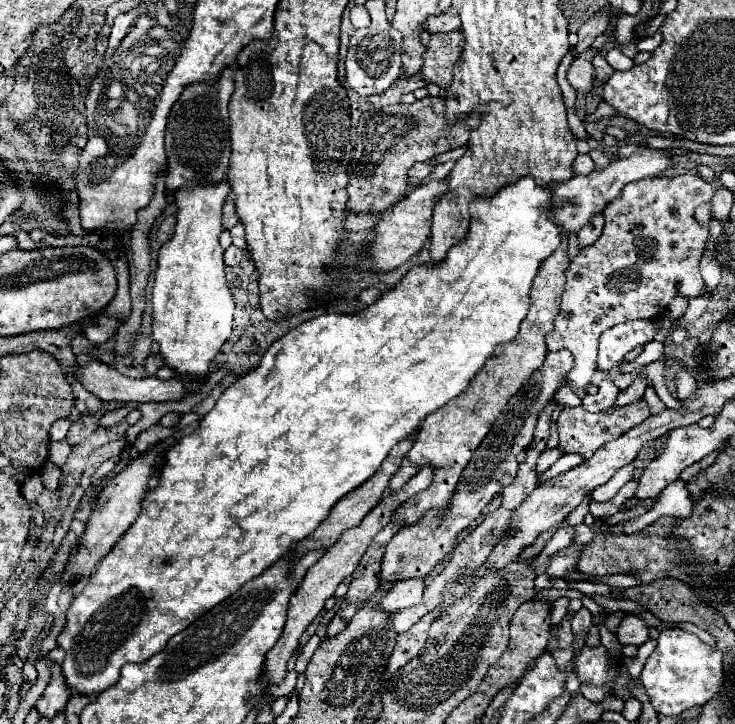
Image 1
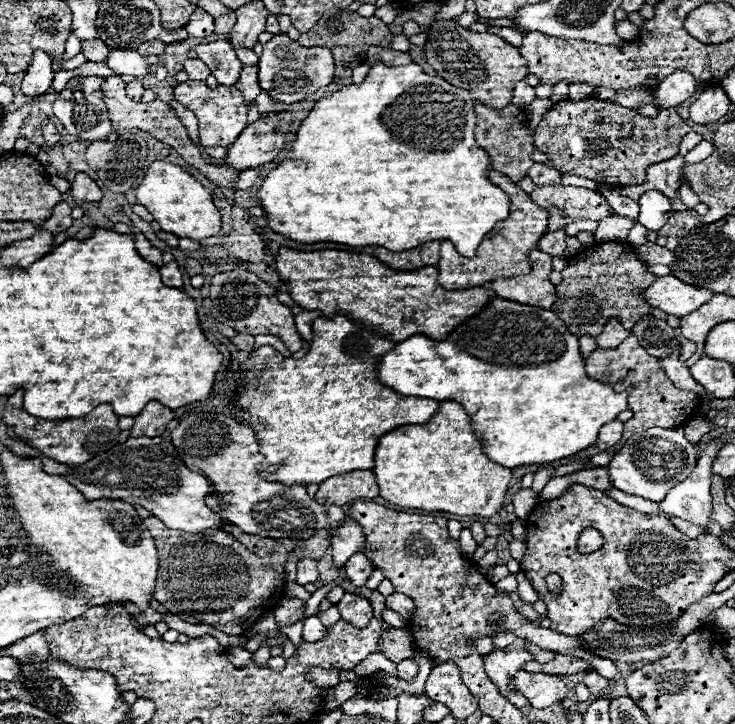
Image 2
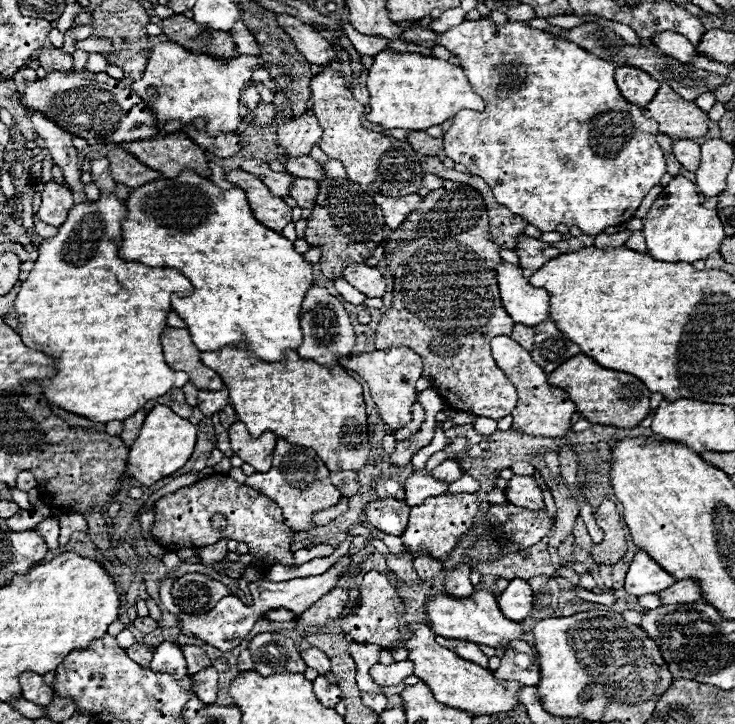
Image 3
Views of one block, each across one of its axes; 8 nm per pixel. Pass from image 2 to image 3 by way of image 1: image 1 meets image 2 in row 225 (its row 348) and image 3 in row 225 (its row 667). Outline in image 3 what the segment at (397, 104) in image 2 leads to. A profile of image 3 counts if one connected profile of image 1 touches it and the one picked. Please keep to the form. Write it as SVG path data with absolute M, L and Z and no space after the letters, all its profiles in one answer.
M98 158L98 160L92 160L92 178L94 178L94 184L98 186L100 190L100 198L96 202L84 202L82 206L72 206L70 214L68 214L68 220L58 228L58 234L54 238L46 238L42 240L40 244L40 256L38 260L34 262L34 270L28 274L28 278L22 282L20 286L20 292L16 296L16 314L18 314L18 334L21 339L24 340L24 344L29 348L40 350L48 356L52 356L58 359L58 374L50 380L40 380L38 384L42 386L42 392L44 392L44 398L48 400L48 404L52 406L58 406L58 408L64 408L68 412L74 412L78 416L86 416L90 418L92 422L112 422L112 420L126 420L128 416L132 416L134 412L138 412L148 400L152 398L158 398L158 396L164 396L166 392L170 392L172 388L182 388L186 382L188 382L188 374L186 372L176 372L172 370L166 362L164 362L164 354L162 354L162 342L160 342L160 334L168 328L166 324L166 318L168 318L168 312L172 310L170 306L170 296L172 292L178 294L178 296L188 296L188 288L190 288L190 294L194 294L194 286L184 278L182 272L178 270L160 270L160 268L150 268L150 266L144 266L144 264L138 264L138 262L126 262L118 256L118 242L122 242L122 218L128 216L126 212L126 204L124 200L118 200L116 194L114 194L114 188L116 188L116 182L110 178L108 174L108 162L106 158Z

